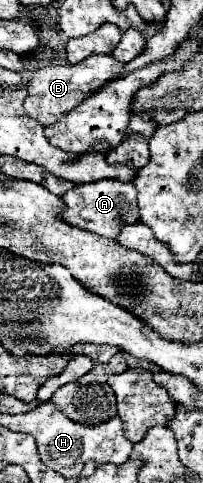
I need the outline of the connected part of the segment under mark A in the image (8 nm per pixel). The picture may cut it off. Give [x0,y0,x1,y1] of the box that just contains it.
[62,179,140,237]

